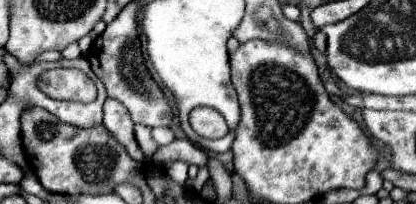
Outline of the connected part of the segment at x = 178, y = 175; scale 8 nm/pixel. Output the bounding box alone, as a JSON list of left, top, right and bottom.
[167,160,189,184]

